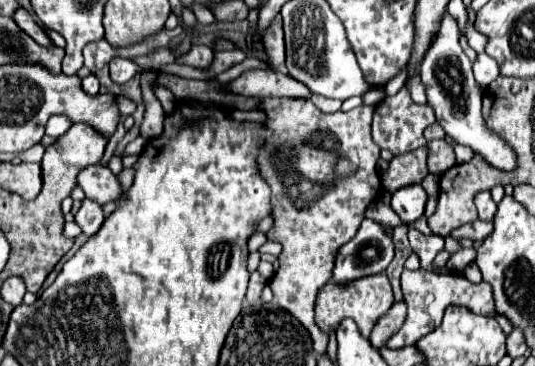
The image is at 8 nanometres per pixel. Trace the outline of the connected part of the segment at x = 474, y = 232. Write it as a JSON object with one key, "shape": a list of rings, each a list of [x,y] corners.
{"shape":[[[473,221],[473,223],[467,223],[467,225],[461,225],[457,229],[453,229],[449,235],[453,239],[471,239],[471,241],[477,241],[477,239],[485,239],[493,229],[493,223],[491,221]]]}

